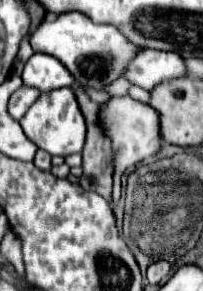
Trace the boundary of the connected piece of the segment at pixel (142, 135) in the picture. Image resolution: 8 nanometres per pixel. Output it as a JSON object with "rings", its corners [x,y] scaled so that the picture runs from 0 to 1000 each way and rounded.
{"rings":[[[552,333],[522,361],[522,464],[542,464],[552,478],[552,505],[562,505],[562,663],[552,663],[552,698],[581,704],[591,691],[591,608],[601,595],[729,546],[759,540],[788,505],[798,505],[798,464],[788,464],[788,395],[759,368],[660,347],[650,333]]]}

